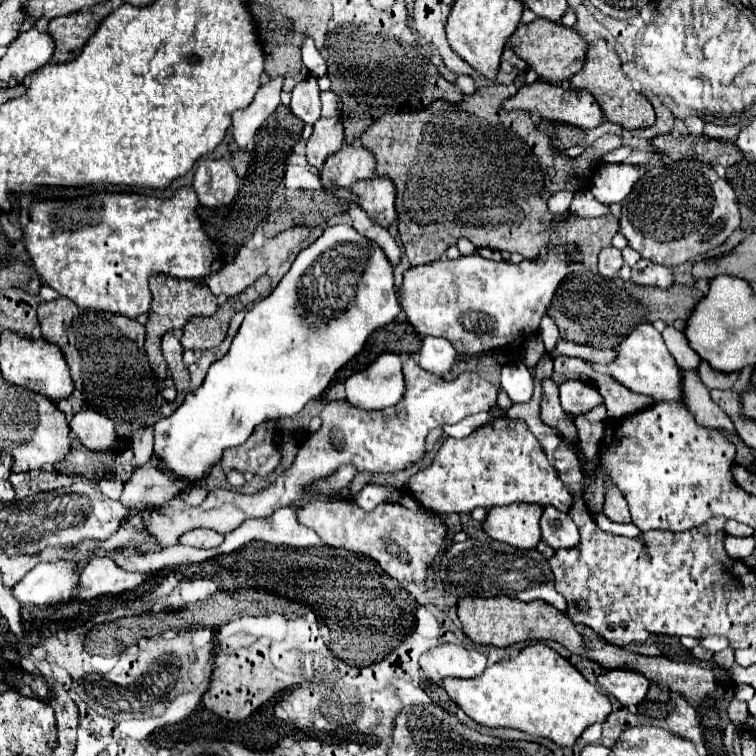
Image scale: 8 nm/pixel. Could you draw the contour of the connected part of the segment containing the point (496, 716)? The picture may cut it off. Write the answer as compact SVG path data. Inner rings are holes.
M541 642L525 646L515 658L489 666L479 678L445 678L443 688L449 698L477 724L489 728L515 728L531 736L549 738L559 746L573 746L585 728L605 722L611 702L561 654Z

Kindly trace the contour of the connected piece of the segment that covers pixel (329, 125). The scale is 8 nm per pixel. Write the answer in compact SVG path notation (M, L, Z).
M319 118L313 126L313 134L307 140L307 162L321 168L325 158L341 150L343 146L343 126L337 118Z

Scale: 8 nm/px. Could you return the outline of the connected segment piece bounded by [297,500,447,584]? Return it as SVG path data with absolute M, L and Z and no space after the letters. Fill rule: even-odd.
M313 500L297 510L299 524L315 530L319 538L333 548L345 548L373 558L391 578L399 582L425 580L429 562L441 550L441 538L445 538L447 526L429 510L407 510L401 504L379 504L375 510L365 512L349 500Z

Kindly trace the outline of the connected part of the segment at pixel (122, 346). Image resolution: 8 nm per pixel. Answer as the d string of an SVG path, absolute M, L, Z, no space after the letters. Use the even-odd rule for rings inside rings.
M69 298L43 302L37 316L43 338L61 348L71 368L73 384L83 394L89 408L99 410L117 426L127 426L129 432L137 426L153 426L159 420L165 398L161 396L161 384L147 362L143 324L119 314L79 308Z

